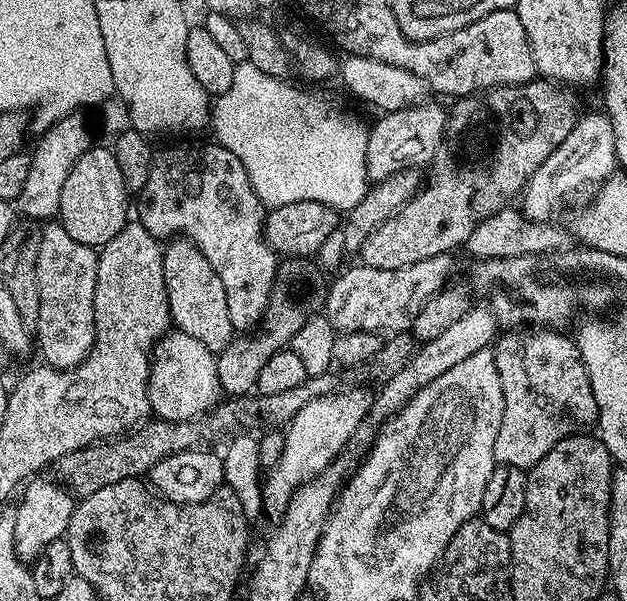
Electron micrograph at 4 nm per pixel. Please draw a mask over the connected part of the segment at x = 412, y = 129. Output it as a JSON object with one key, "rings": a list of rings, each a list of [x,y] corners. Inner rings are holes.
{"rings":[[[422,101],[411,107],[403,107],[398,111],[387,111],[380,116],[374,127],[368,128],[367,141],[367,173],[373,183],[381,183],[384,179],[392,179],[400,171],[409,171],[413,167],[424,168],[432,164],[437,152],[443,146],[447,111],[437,103]]]}

